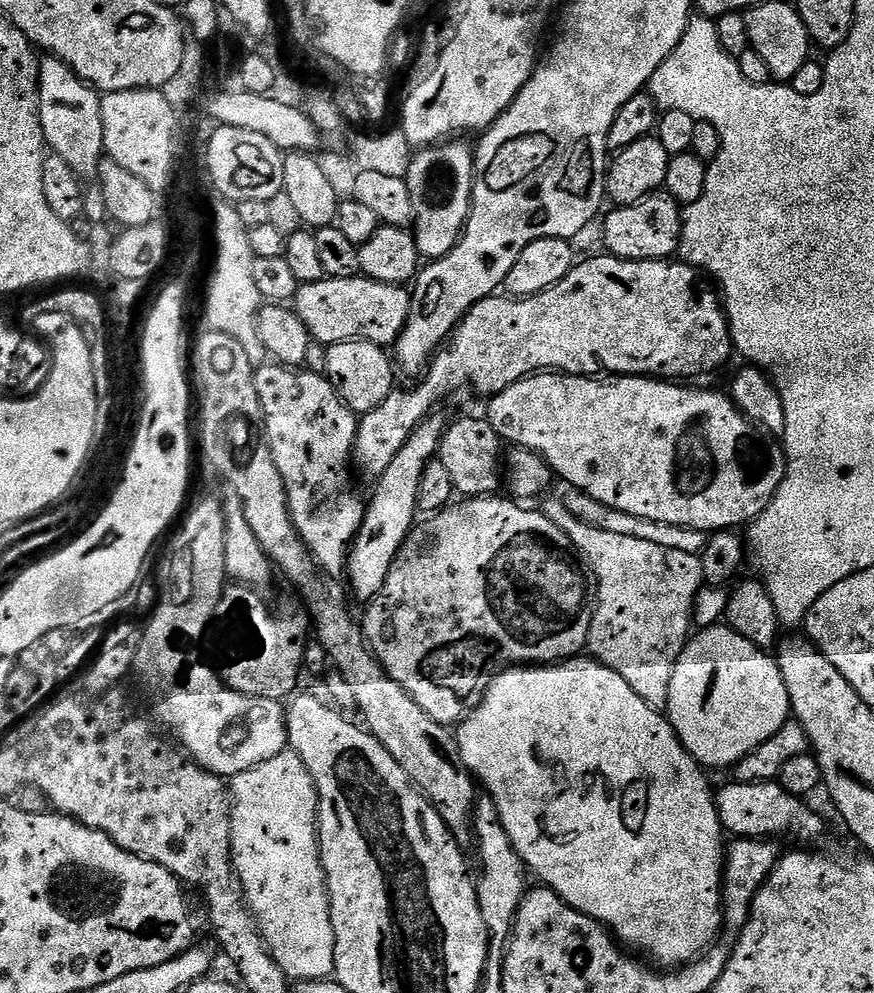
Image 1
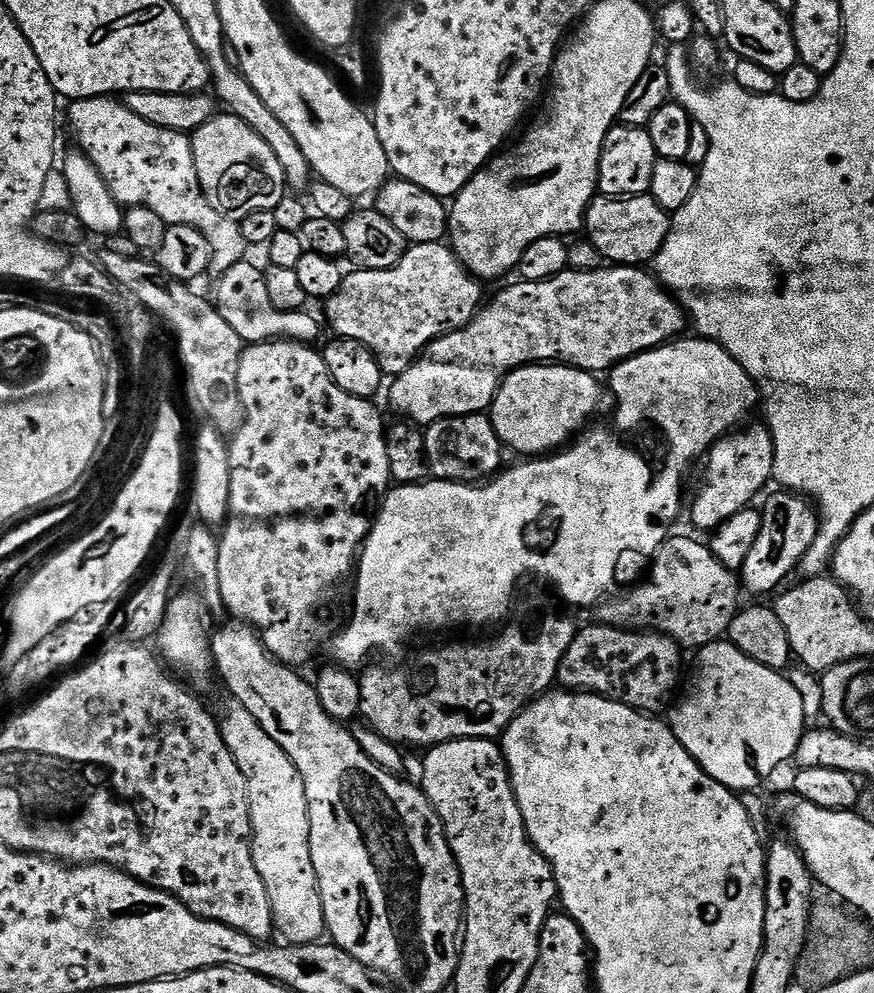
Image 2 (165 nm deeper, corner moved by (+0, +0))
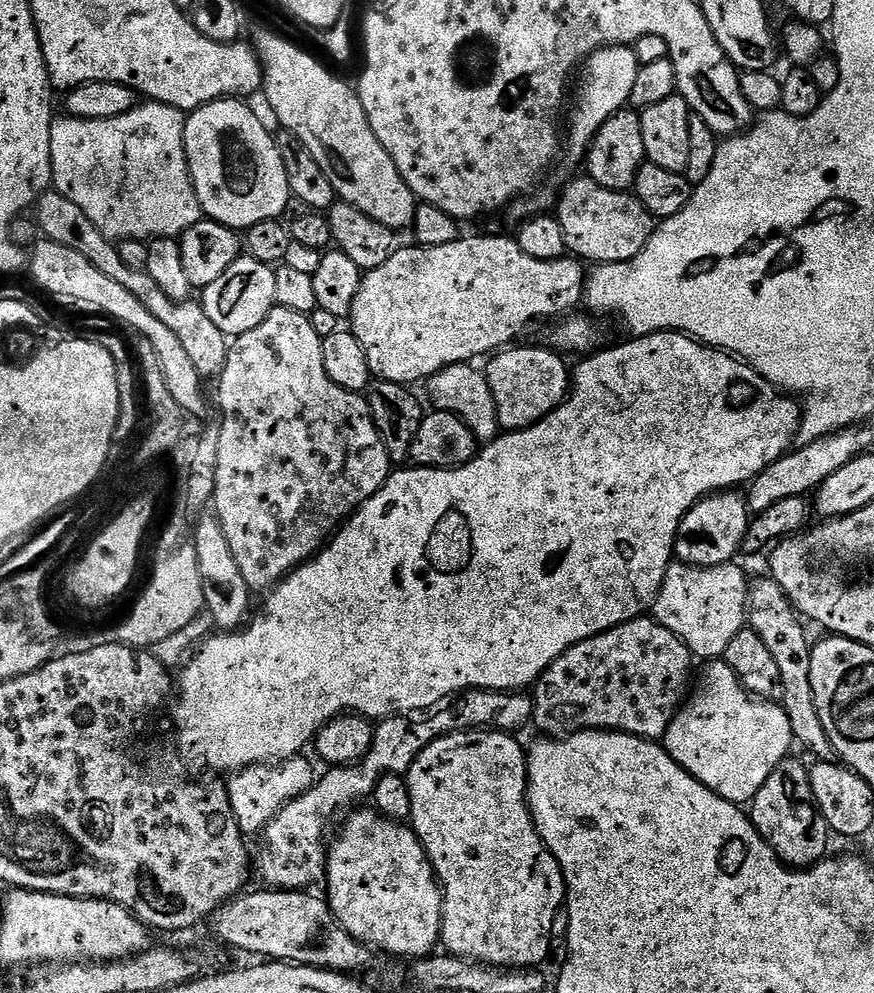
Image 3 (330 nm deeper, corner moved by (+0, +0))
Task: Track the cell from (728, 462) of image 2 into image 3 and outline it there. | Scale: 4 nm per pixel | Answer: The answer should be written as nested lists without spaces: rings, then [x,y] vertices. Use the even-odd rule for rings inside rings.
[[[725,490],[705,496],[680,520],[675,559],[692,568],[713,568],[733,563],[737,559],[736,551],[739,553],[744,547],[749,519],[747,499],[739,491]]]

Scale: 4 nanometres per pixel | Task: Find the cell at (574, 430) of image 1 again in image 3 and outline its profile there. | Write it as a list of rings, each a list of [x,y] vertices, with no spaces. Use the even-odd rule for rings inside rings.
[[[509,346],[497,351],[487,361],[489,364],[486,367],[488,385],[494,394],[494,406],[498,410],[501,429],[509,432],[528,428],[546,418],[559,404],[564,403],[570,391],[570,368],[564,365],[559,351],[516,347],[520,346]]]

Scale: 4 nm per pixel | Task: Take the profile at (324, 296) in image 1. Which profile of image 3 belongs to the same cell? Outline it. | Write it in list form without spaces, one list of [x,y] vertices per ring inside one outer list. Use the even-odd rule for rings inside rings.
[[[461,235],[459,240],[446,242],[446,246],[430,246],[422,248],[411,246],[412,248],[397,247],[382,266],[374,270],[364,272],[360,277],[358,294],[354,294],[354,306],[350,313],[351,332],[358,338],[362,350],[366,350],[366,362],[370,366],[373,377],[377,380],[394,382],[405,386],[416,386],[416,383],[431,380],[434,374],[438,374],[443,368],[450,367],[451,364],[467,364],[475,361],[475,356],[487,357],[497,350],[503,350],[516,340],[535,320],[544,320],[547,316],[563,317],[569,313],[576,303],[581,303],[584,295],[584,281],[586,279],[586,268],[579,259],[565,258],[562,260],[539,260],[530,258],[530,254],[524,253],[518,246],[518,242],[511,236],[468,236]]]

